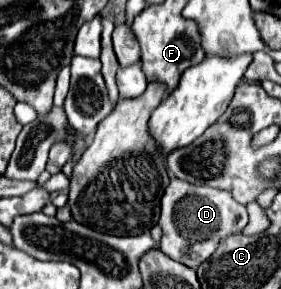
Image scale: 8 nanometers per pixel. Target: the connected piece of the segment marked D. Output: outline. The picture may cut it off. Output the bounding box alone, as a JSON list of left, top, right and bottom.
[159,178,247,270]

